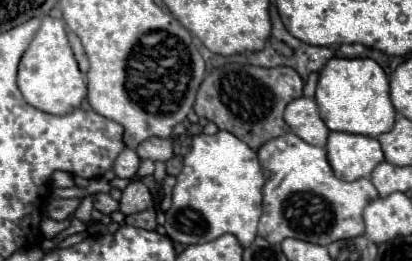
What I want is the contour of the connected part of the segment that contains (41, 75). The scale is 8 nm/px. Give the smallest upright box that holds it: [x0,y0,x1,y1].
[17,17,87,115]

